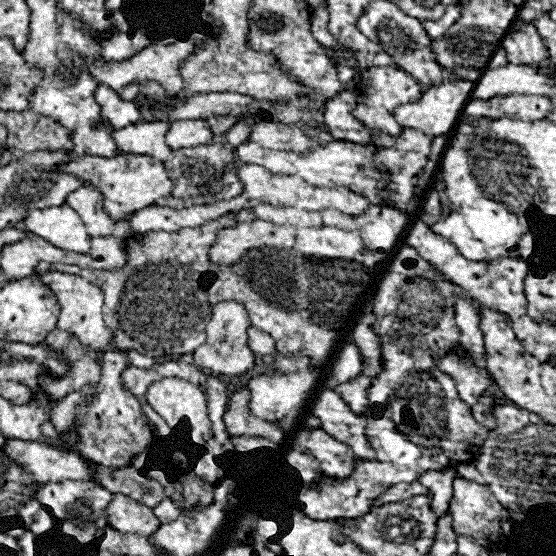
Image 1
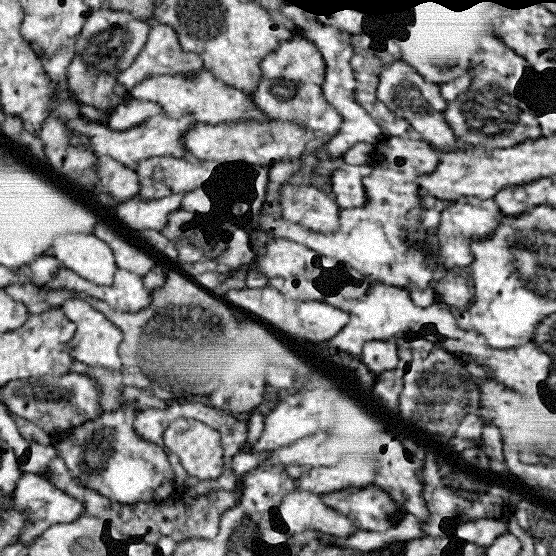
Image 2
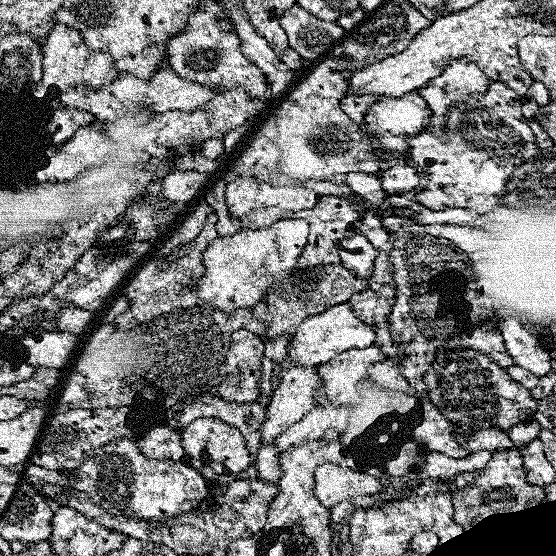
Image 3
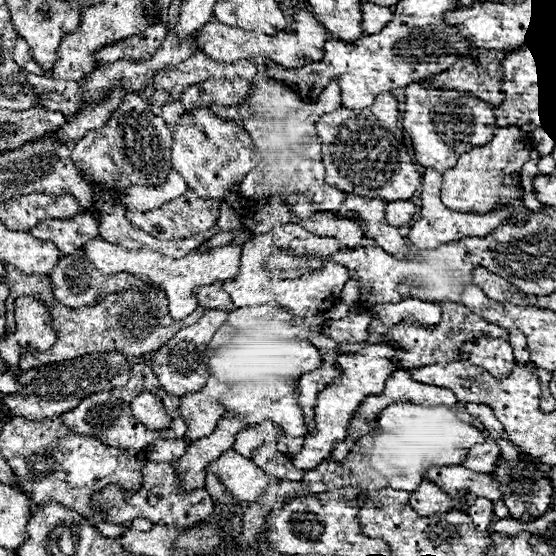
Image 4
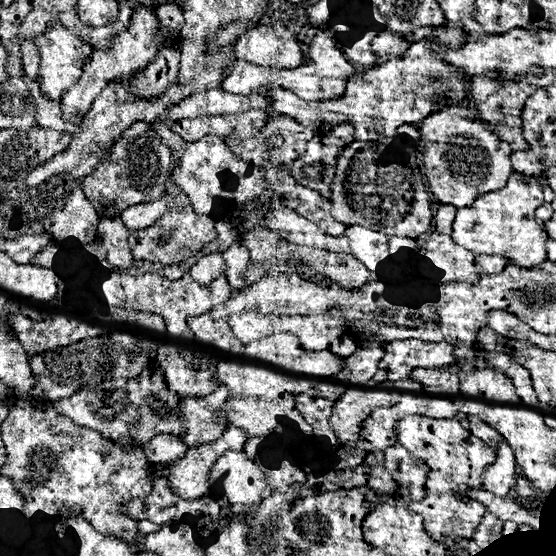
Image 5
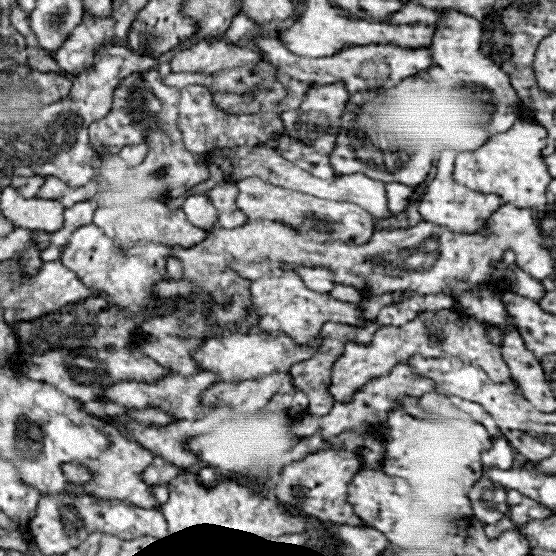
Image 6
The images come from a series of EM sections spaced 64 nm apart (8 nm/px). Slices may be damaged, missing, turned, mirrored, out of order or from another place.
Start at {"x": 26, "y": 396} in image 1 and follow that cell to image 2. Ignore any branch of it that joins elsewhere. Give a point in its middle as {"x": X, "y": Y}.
{"x": 31, "y": 432}

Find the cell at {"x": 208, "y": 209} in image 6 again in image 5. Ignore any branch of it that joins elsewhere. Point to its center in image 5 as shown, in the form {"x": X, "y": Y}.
{"x": 207, "y": 269}

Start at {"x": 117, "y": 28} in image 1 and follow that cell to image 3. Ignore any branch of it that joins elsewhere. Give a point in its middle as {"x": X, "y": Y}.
{"x": 168, "y": 90}

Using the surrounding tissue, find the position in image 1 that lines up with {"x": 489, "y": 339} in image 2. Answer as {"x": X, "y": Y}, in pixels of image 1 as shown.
{"x": 462, "y": 248}

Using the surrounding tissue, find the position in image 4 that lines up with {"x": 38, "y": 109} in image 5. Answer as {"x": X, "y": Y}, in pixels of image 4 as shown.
{"x": 26, "y": 90}

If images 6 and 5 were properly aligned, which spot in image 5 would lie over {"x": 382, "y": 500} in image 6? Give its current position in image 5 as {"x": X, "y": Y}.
{"x": 395, "y": 537}

